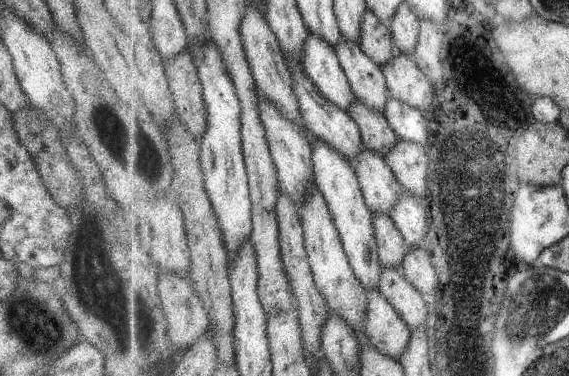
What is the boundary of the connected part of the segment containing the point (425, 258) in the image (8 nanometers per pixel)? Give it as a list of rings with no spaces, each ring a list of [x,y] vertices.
[[[411,247],[402,262],[402,273],[422,293],[433,293],[439,285],[437,271],[431,263],[431,255],[425,249]]]

